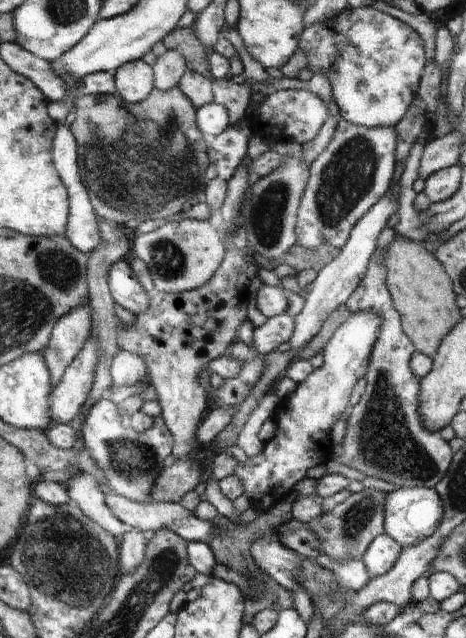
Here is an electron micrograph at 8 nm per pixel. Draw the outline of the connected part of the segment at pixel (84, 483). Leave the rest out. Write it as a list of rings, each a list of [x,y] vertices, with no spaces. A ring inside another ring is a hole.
[[[80,471],[72,475],[67,484],[73,501],[81,506],[90,518],[93,518],[109,532],[112,532],[118,541],[124,540],[133,528],[120,520],[106,502],[106,494],[100,490],[100,483],[92,475]]]

